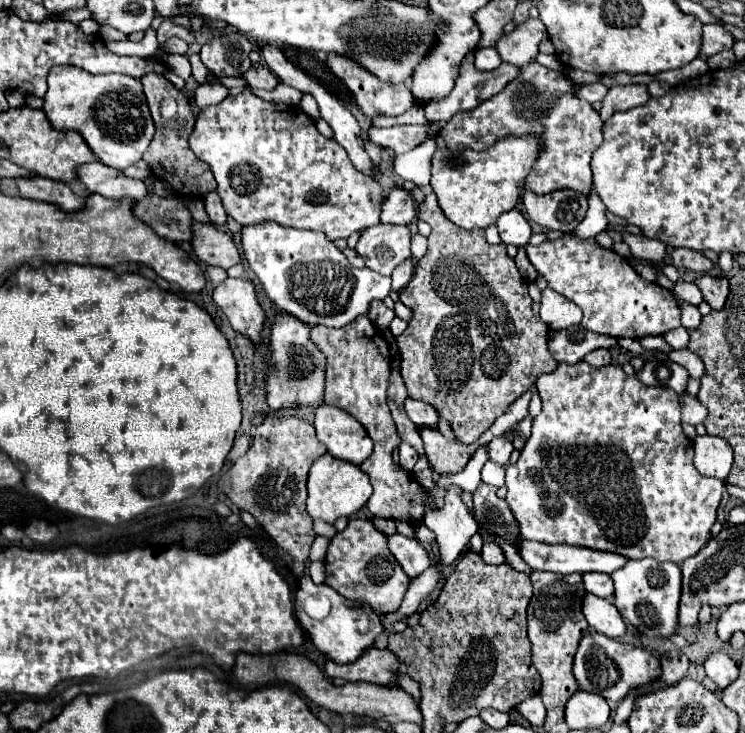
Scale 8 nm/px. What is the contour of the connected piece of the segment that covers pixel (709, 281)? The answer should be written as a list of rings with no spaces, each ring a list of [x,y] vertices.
[[[704,274],[702,278],[696,280],[696,284],[700,286],[704,300],[714,308],[724,308],[726,296],[728,296],[728,276],[710,276]]]

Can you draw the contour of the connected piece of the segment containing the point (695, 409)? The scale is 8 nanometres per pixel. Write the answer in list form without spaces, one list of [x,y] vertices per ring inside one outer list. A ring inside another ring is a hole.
[[[686,392],[680,394],[680,406],[682,406],[682,422],[696,426],[706,420],[706,408]]]

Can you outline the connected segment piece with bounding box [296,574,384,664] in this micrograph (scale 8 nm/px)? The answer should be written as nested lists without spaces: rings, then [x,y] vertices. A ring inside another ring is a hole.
[[[304,574],[300,578],[300,586],[298,586],[298,592],[296,592],[296,618],[300,622],[300,626],[304,628],[304,632],[308,634],[308,638],[312,640],[314,648],[320,650],[328,660],[336,662],[336,664],[348,664],[348,662],[354,662],[364,648],[372,646],[372,642],[376,640],[376,636],[384,630],[382,628],[382,622],[380,622],[380,616],[368,606],[368,604],[352,604],[348,602],[346,598],[342,598],[336,590],[332,590],[330,586],[326,584],[314,584],[310,580],[308,574]],[[312,594],[326,594],[332,602],[332,610],[330,614],[324,618],[324,620],[312,620],[306,612],[304,612],[304,600]]]

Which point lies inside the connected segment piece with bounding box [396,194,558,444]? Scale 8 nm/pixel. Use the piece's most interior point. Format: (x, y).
(475, 343)

